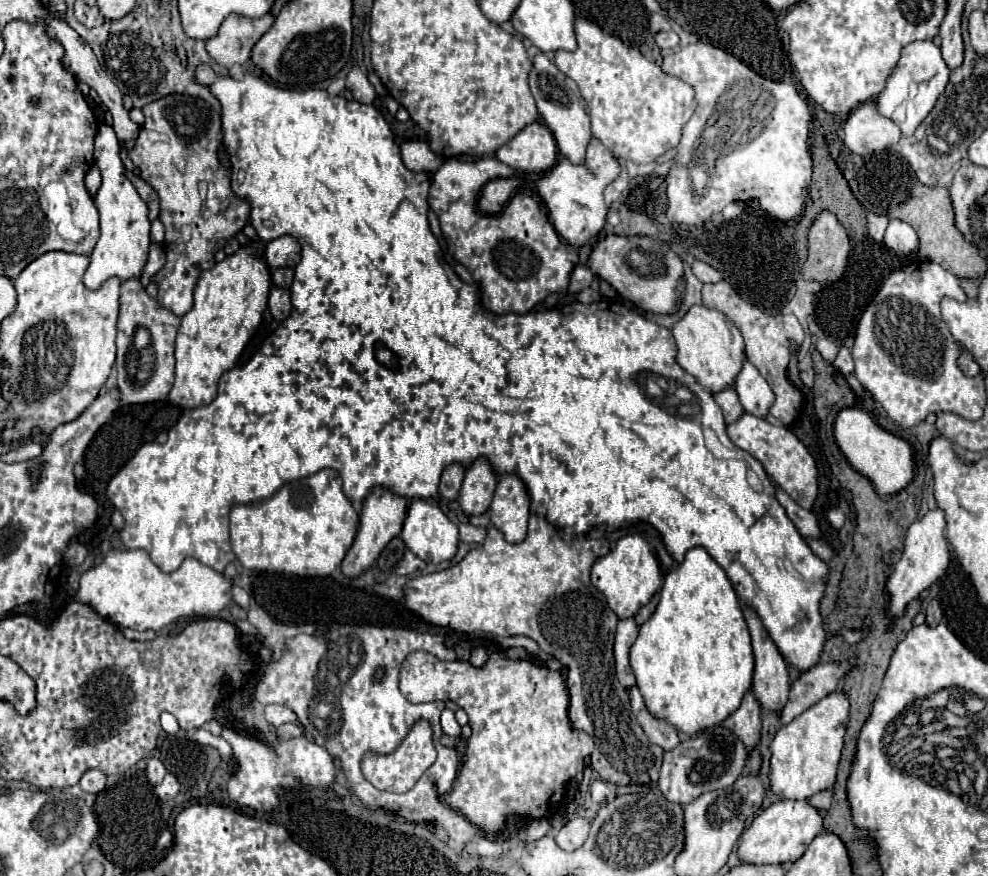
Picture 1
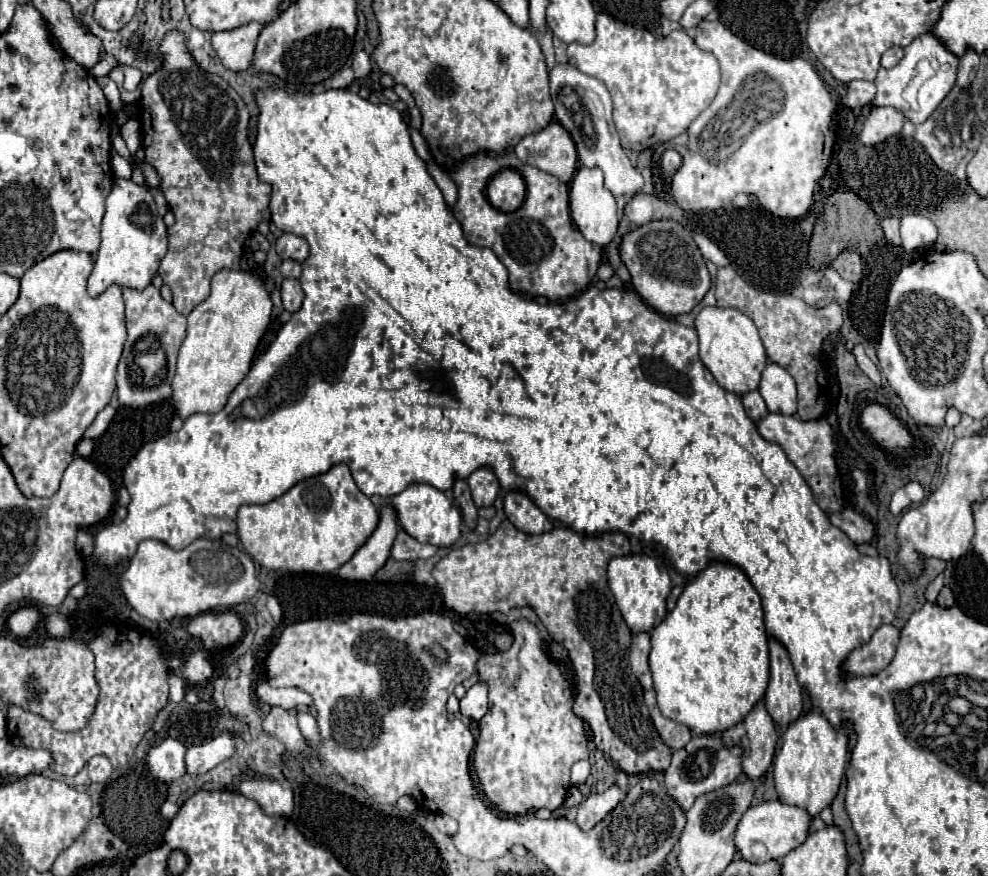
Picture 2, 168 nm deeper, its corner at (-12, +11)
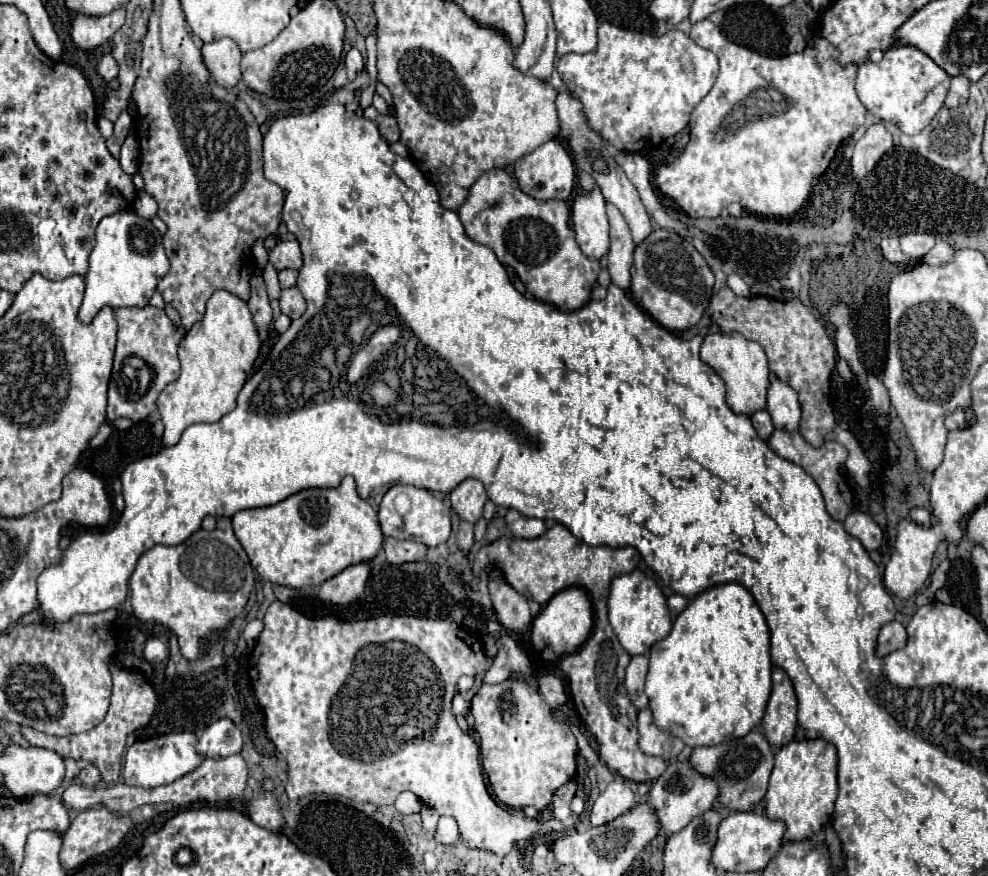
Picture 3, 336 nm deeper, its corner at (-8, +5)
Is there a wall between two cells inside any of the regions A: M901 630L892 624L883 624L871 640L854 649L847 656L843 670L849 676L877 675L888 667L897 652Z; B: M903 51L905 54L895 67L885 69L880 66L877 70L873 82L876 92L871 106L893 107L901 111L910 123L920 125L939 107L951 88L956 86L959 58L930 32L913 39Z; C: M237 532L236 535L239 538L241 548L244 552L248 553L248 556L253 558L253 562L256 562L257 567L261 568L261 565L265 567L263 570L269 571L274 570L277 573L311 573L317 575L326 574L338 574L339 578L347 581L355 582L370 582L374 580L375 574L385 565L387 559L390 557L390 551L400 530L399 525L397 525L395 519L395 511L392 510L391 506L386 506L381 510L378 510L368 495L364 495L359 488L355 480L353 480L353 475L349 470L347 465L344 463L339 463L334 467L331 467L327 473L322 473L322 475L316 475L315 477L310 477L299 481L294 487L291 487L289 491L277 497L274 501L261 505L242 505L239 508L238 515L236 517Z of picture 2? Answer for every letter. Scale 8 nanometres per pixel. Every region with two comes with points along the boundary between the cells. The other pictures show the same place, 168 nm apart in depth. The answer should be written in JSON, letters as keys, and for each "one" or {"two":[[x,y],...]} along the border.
{"A":"one","B":"one","C":{"two":[[379,510],[379,518],[374,530],[337,572]]}}

